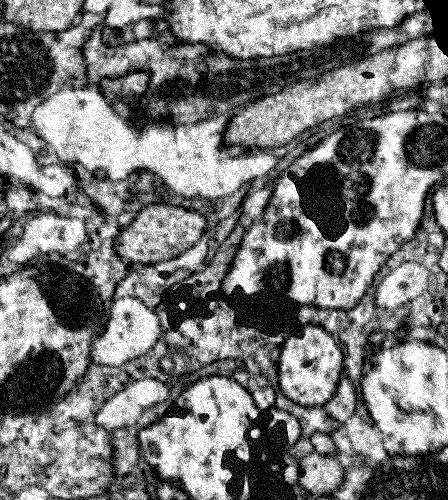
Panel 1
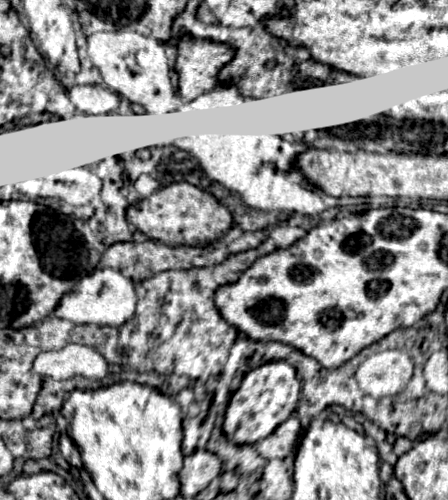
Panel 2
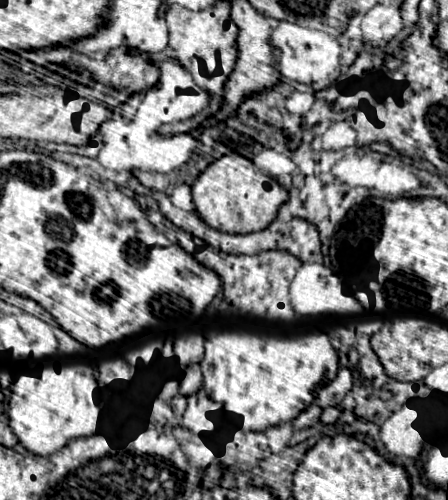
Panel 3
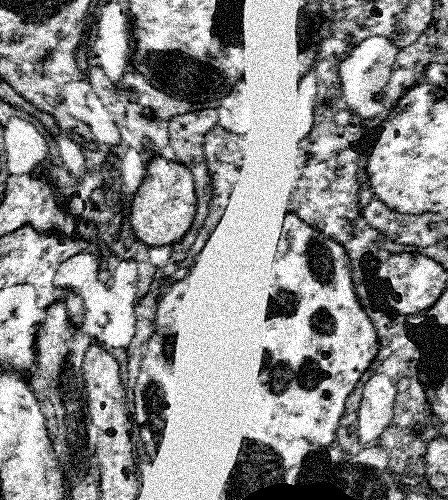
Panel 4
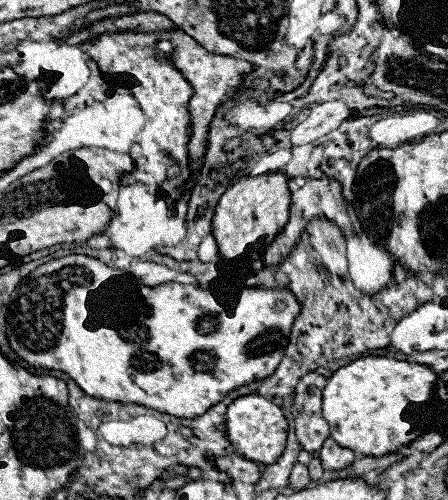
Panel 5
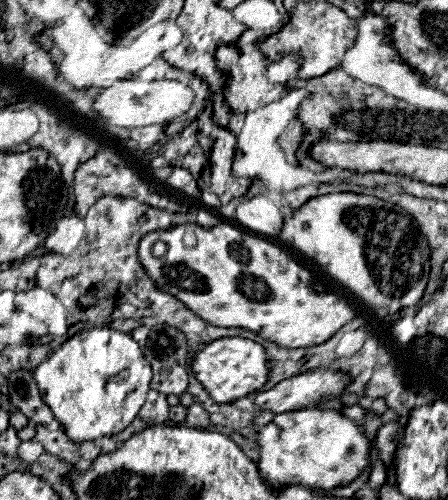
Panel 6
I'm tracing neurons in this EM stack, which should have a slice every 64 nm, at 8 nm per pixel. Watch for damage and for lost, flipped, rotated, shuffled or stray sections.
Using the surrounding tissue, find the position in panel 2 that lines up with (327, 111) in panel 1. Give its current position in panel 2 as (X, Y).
(383, 190)

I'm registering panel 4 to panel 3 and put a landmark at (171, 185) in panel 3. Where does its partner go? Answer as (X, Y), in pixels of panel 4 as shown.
(152, 264)

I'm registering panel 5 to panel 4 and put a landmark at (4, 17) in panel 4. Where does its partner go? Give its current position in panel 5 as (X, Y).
(392, 44)

